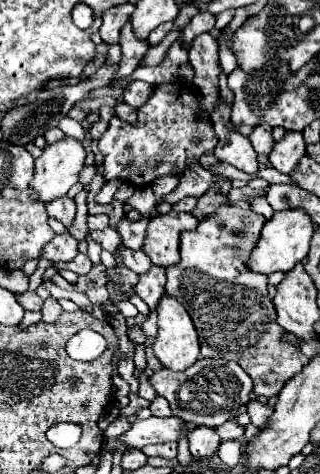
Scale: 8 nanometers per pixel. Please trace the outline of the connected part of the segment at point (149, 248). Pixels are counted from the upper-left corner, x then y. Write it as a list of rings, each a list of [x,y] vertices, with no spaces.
[[[167,212],[149,220],[143,252],[151,258],[155,266],[173,266],[179,262],[179,236],[183,230],[191,230],[199,224],[193,214],[187,212]]]

